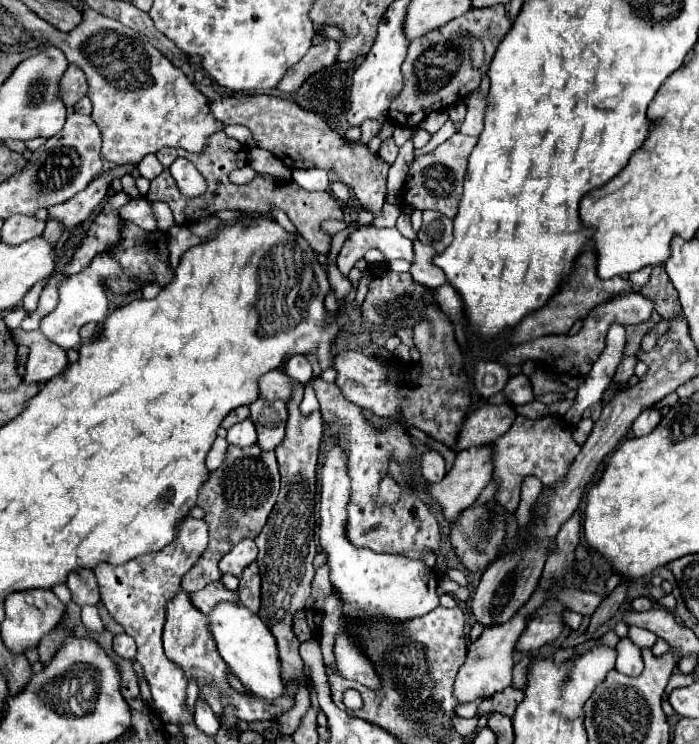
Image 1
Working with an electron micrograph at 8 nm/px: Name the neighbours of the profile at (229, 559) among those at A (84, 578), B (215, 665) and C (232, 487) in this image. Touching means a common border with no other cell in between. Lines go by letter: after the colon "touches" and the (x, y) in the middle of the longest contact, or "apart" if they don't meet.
A: apart
B: apart
C: touches (229, 551)

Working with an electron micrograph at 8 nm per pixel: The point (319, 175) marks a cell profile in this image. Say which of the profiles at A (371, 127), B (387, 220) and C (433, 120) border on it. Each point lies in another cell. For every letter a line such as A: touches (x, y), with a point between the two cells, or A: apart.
A: apart
B: apart
C: apart

